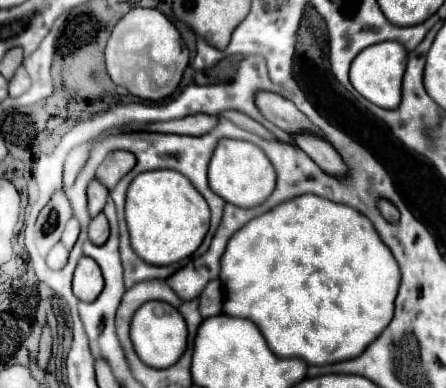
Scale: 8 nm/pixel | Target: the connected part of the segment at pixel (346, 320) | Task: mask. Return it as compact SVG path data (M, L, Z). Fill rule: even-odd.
M304 194L298 198L292 198L288 202L282 202L278 208L254 218L250 224L246 224L244 228L240 228L228 242L226 252L222 256L222 270L220 270L220 280L224 284L226 290L226 300L224 300L224 314L230 316L240 316L240 318L248 318L252 320L264 334L264 338L268 340L268 346L274 350L274 354L282 356L282 358L302 358L308 364L332 364L332 362L342 362L348 358L356 358L360 356L366 346L370 342L374 342L380 332L390 324L392 314L394 314L394 298L398 292L398 284L400 284L400 268L390 252L390 248L382 242L382 238L378 236L376 228L372 226L372 222L360 214L358 210L346 206L346 204L334 204L326 198L318 198L312 194Z

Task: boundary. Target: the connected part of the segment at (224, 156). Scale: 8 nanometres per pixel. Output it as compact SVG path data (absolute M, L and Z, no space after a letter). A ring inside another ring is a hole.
M220 140L208 168L208 180L210 188L222 196L226 202L240 206L240 208L252 208L256 204L262 204L276 186L276 172L262 148L254 146L246 140Z

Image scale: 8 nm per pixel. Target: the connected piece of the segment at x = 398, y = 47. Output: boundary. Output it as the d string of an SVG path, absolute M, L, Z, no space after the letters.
M380 42L362 50L350 68L352 86L372 104L380 108L398 108L402 100L402 76L406 70L408 52L400 42Z

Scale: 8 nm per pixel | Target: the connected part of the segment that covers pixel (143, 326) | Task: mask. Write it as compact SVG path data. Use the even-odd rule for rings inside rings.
M152 300L136 310L130 326L130 338L142 362L154 368L170 368L174 362L180 360L180 356L186 350L188 330L186 330L186 322L182 320L182 314L174 306L162 300Z

